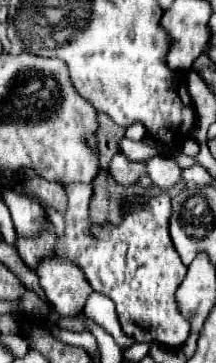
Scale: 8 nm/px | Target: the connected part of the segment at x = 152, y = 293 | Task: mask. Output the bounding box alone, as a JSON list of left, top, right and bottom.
[17,183,189,347]

